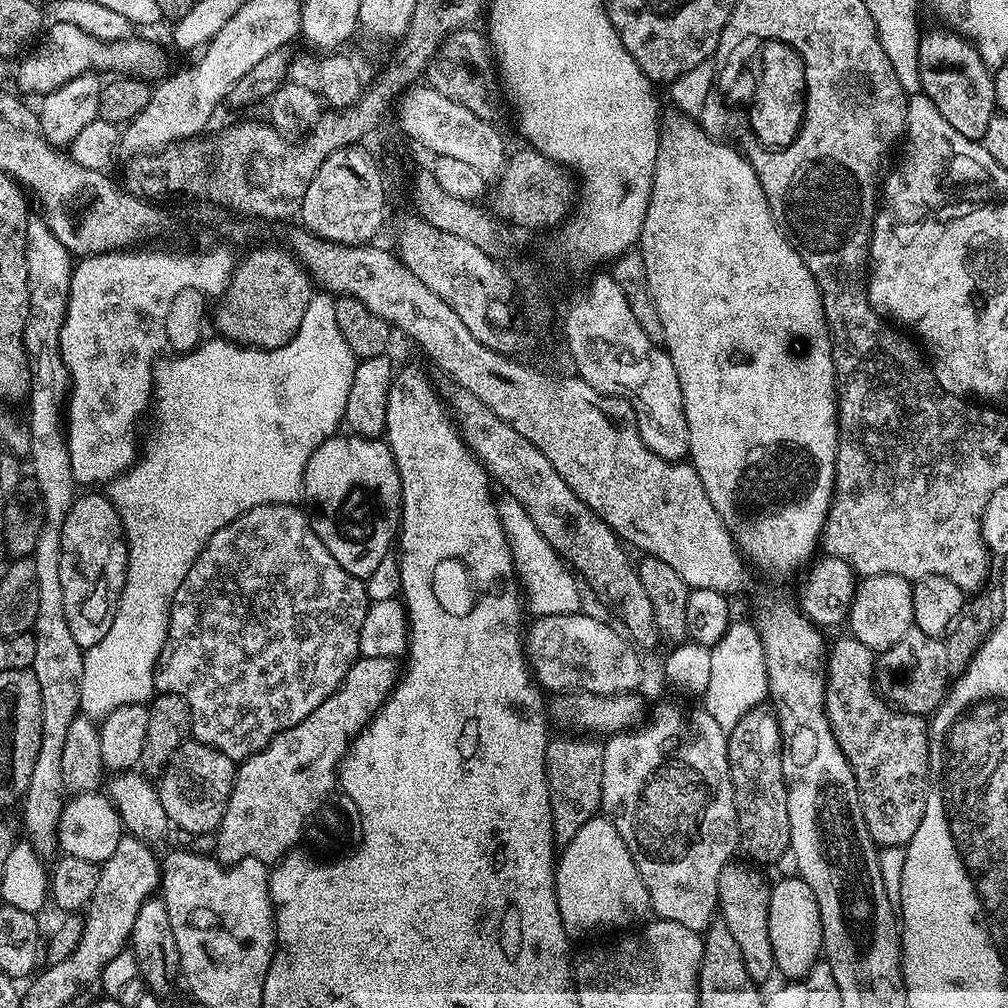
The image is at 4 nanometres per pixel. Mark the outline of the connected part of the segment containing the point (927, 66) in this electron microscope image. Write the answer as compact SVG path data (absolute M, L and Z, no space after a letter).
M951 30L944 32L925 31L918 46L918 74L920 92L938 106L938 114L966 138L983 141L986 126L998 109L994 98L993 73L980 61L975 46L958 33Z

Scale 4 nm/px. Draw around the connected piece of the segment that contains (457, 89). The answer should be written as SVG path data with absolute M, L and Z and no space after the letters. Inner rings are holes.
M466 27L449 33L428 68L426 80L434 90L438 90L438 94L454 98L454 102L466 106L466 110L474 110L478 118L492 120L496 112L498 69L494 63L492 45L483 31L476 31L475 27Z

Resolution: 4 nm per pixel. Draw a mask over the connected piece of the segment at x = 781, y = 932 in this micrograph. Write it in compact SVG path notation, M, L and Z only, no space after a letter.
M799 875L780 878L771 885L769 894L769 934L773 947L775 971L789 981L800 979L821 959L824 943L818 902Z

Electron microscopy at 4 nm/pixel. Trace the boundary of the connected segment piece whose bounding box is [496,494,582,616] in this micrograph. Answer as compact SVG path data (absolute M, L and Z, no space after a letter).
M504 494L496 500L496 509L504 537L508 539L508 548L512 551L512 561L516 563L516 579L522 589L522 600L529 613L536 616L553 616L554 614L570 614L581 611L581 581L577 573L559 556L542 538L538 526L530 522L530 514L522 510L522 502L518 498Z

